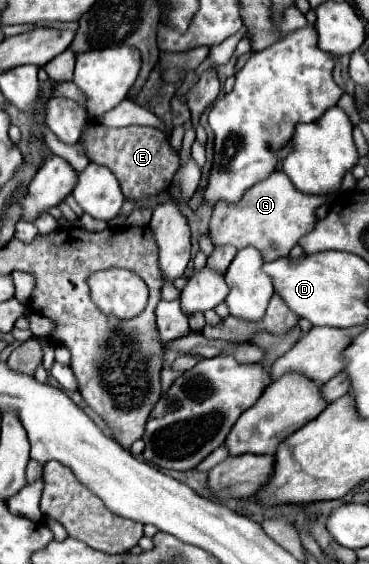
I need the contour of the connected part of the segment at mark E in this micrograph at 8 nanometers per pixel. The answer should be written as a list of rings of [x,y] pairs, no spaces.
[[[89,122],[83,128],[83,134],[77,142],[87,154],[89,162],[107,166],[119,180],[121,190],[127,200],[147,200],[161,194],[167,184],[171,184],[177,168],[179,154],[171,148],[165,132],[147,126],[129,126],[129,128],[107,128],[97,122]]]

